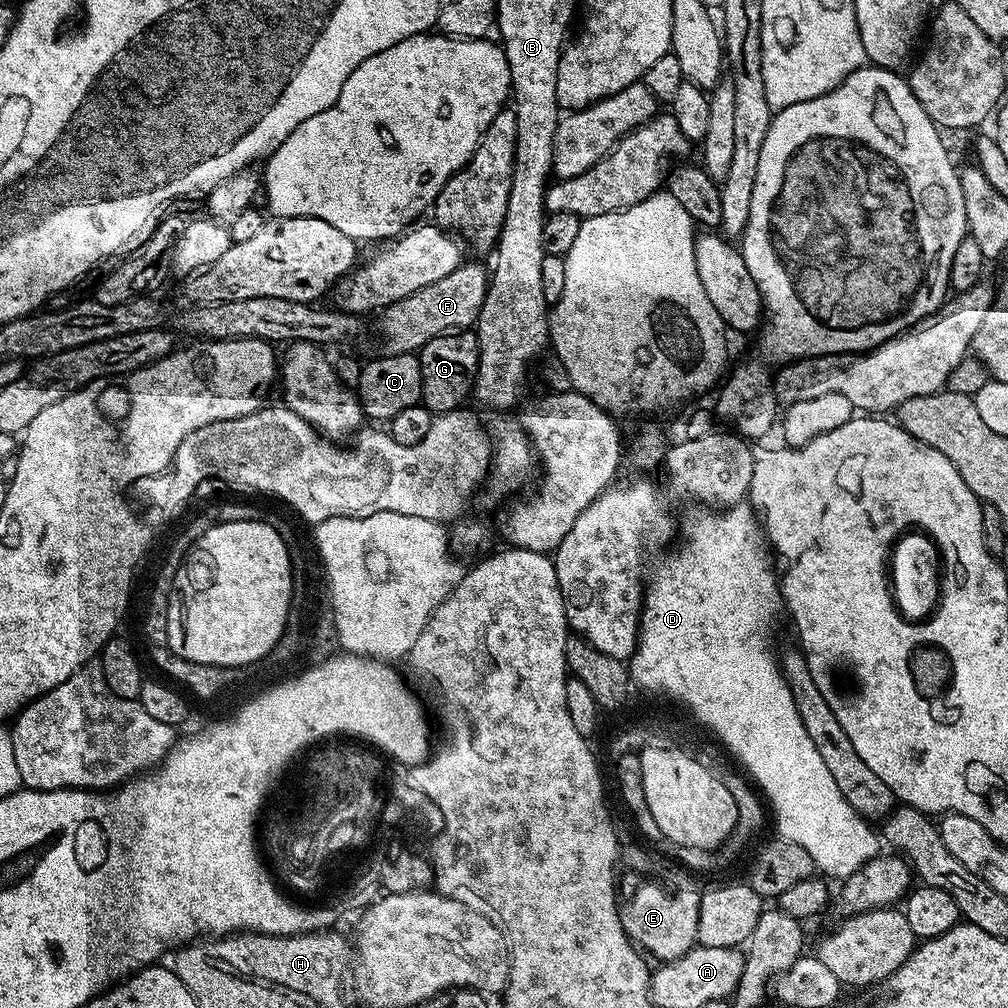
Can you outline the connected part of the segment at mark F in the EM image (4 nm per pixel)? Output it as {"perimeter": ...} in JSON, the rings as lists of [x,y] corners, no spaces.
{"perimeter":[[[461,262],[446,278],[430,286],[422,286],[422,290],[414,290],[406,298],[394,302],[383,309],[380,316],[380,336],[384,339],[383,351],[393,356],[399,352],[419,353],[426,342],[444,336],[448,332],[463,332],[471,329],[482,310],[482,302],[488,289],[489,269],[480,264]]]}

